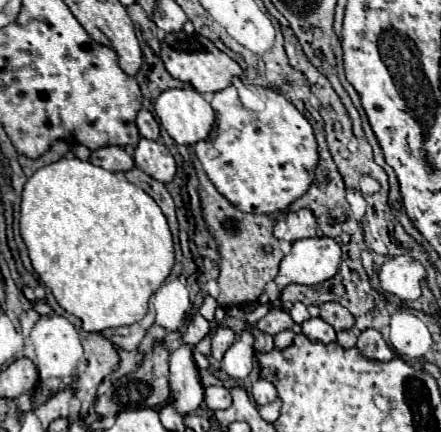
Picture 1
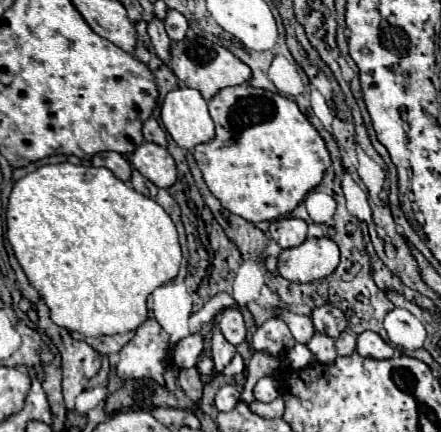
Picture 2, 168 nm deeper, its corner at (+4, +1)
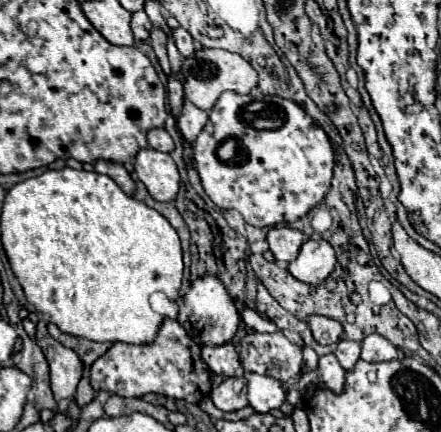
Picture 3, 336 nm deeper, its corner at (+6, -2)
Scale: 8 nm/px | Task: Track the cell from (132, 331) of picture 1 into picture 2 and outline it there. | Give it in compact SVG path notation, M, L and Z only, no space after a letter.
M70 332L72 338L76 340L84 340L86 344L90 344L98 354L116 354L122 350L122 346L126 346L134 332L126 332L126 334L114 334L114 336L98 336L98 338L88 338L84 334L78 334L78 332Z

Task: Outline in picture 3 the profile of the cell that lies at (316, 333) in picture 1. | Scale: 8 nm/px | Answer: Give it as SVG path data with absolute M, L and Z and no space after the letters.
M334 353L322 355L318 359L318 377L322 379L322 385L332 391L342 391L344 385L344 369L334 357Z

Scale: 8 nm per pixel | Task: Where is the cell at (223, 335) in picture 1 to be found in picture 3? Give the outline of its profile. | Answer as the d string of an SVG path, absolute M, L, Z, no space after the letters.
M232 343L224 345L202 345L202 361L208 365L210 371L222 375L222 377L234 377L240 369L238 353Z

